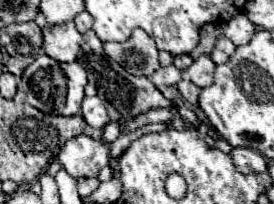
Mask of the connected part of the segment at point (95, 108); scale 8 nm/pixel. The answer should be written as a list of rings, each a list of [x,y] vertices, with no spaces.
[[[85,97],[83,107],[81,107],[81,115],[87,121],[87,125],[91,125],[93,129],[101,129],[109,123],[107,109],[99,97]]]

